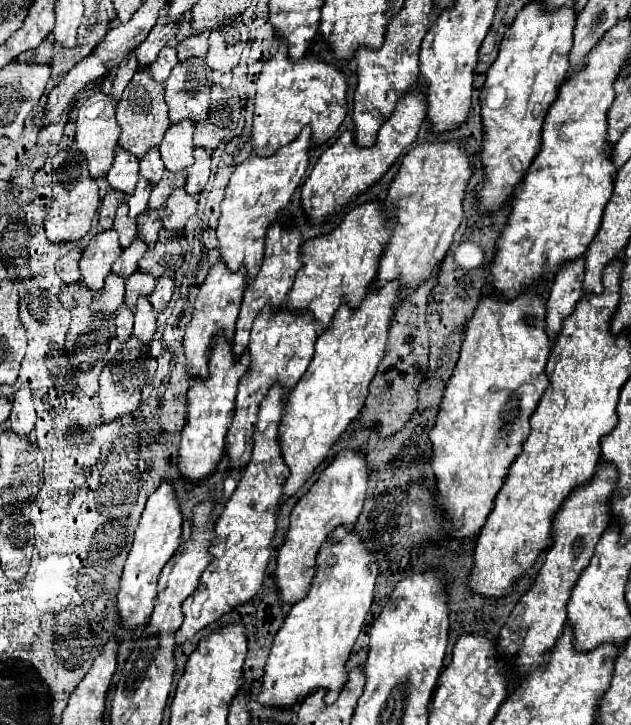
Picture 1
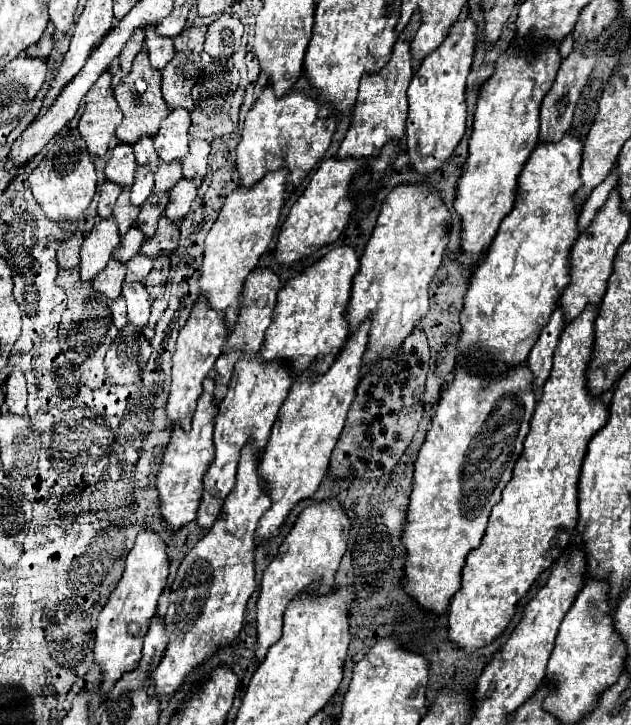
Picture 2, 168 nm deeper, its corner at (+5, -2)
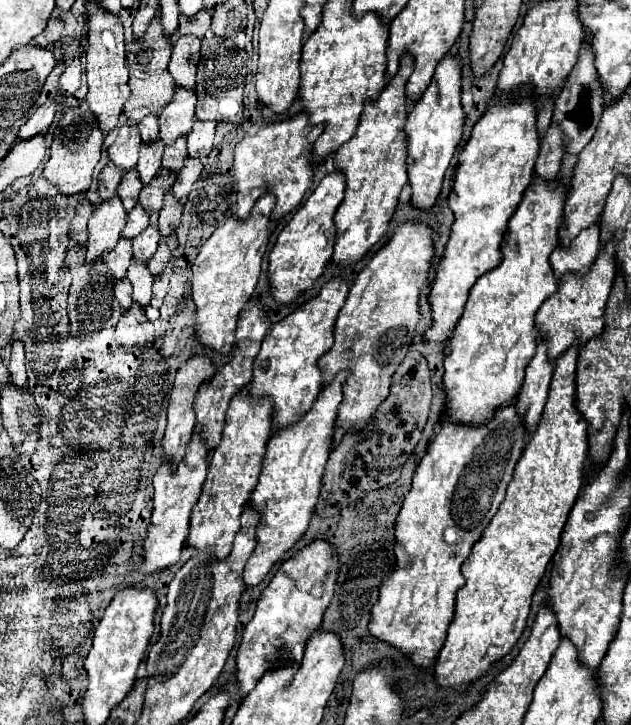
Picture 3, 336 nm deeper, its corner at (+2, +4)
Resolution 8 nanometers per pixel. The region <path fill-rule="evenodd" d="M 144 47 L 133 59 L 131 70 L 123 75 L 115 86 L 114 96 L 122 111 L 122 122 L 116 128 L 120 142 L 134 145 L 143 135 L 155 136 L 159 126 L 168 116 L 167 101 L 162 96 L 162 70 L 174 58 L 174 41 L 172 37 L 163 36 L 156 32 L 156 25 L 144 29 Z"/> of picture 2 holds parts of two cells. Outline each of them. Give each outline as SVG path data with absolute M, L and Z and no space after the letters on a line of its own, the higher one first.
M156 25L149 26L144 31L144 45L148 49L148 58L156 70L162 71L174 58L174 41L172 37L157 33Z
M146 46L133 59L131 70L123 75L119 84L115 86L114 96L122 111L122 122L116 128L120 142L134 145L143 135L157 134L162 120L169 114L169 108L162 96L162 71L152 66Z

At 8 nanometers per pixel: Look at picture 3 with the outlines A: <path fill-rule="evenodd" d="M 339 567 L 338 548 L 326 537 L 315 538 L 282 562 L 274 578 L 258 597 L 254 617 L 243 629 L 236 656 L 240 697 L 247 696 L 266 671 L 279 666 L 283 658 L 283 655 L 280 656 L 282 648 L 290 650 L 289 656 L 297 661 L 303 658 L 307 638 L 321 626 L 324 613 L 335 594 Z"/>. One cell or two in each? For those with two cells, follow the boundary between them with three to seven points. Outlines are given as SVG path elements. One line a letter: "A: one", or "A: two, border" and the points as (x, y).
A: one

